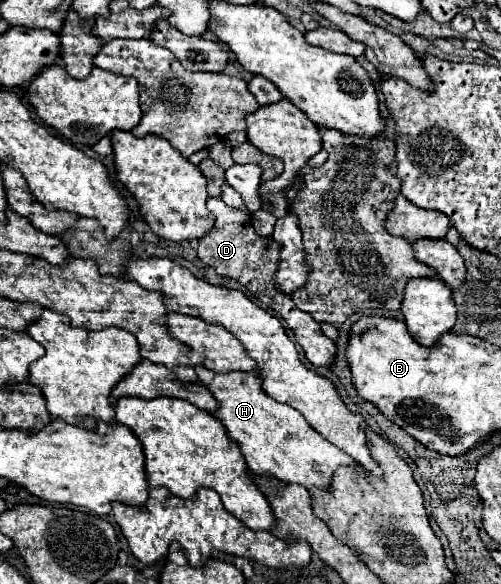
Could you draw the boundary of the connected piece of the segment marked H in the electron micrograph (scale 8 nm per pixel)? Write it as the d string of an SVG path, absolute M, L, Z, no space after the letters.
M198 366L196 374L198 380L208 386L214 398L218 400L220 406L214 416L222 420L230 438L240 444L246 464L254 474L276 478L284 484L296 482L302 486L318 486L330 490L332 476L340 466L362 468L358 462L352 460L352 456L330 444L310 424L306 424L300 412L266 396L266 392L262 392L262 380L256 372L220 374Z

